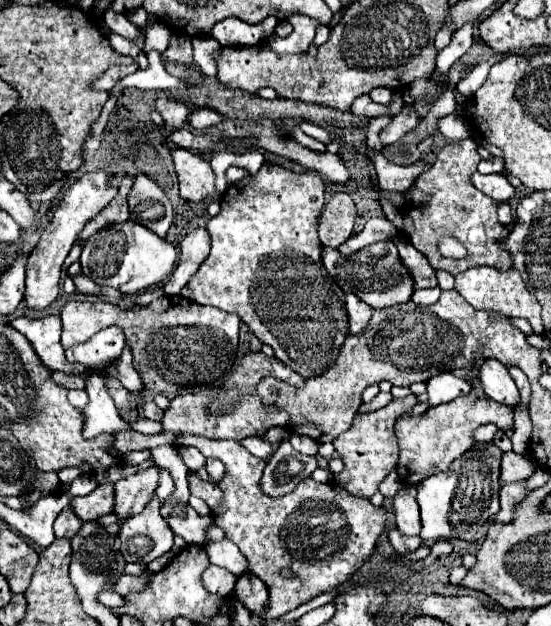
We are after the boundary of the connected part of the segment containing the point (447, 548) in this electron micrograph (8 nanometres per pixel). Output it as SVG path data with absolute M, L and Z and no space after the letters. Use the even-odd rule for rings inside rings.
M438 540L431 548L431 553L424 560L418 561L412 567L414 570L419 570L430 566L442 554L450 554L452 552L452 544L448 540Z

